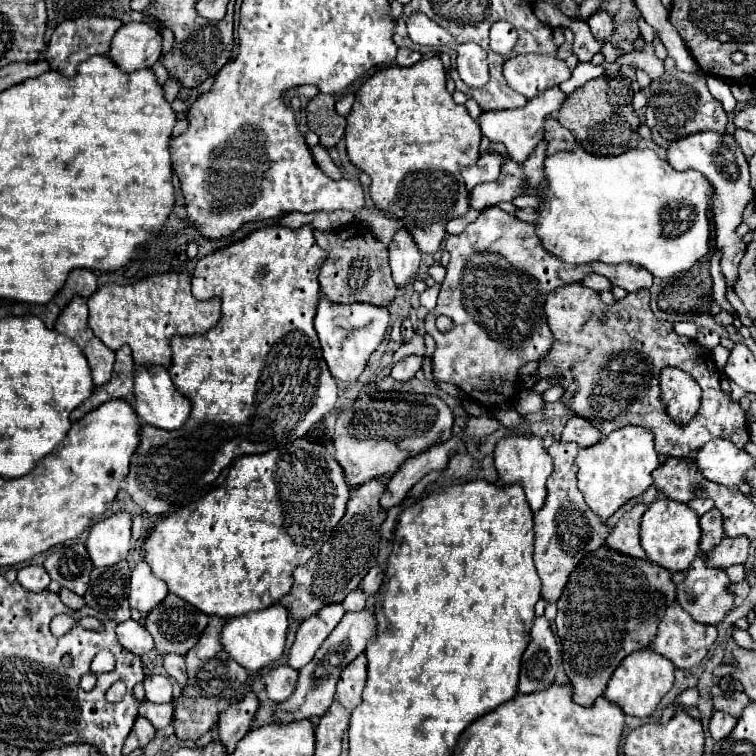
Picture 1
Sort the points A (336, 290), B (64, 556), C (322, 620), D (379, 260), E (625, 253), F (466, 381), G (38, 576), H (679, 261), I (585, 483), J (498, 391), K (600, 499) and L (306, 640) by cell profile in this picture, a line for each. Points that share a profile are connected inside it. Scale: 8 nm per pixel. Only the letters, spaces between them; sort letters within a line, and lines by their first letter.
A D
B
C L
E H
F J
G
I K

